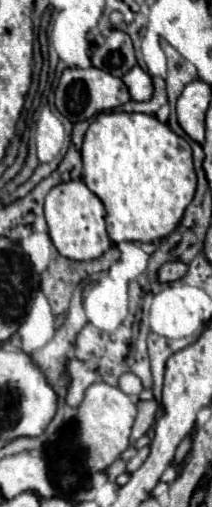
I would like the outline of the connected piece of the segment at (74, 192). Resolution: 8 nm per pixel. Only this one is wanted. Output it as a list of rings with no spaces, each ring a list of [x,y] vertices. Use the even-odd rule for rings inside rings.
[[[82,179],[58,183],[54,189],[50,189],[44,203],[44,215],[48,221],[48,233],[54,247],[58,249],[60,255],[68,259],[74,261],[98,259],[106,249],[112,247],[112,241],[106,235],[106,227],[104,227],[104,205],[86,187]]]

